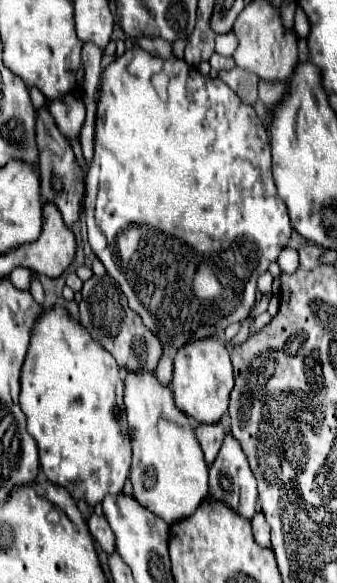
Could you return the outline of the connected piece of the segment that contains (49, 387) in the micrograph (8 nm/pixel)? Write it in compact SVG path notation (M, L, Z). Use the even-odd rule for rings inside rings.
M52 306L34 322L20 384L20 406L28 420L28 432L38 444L40 466L46 478L66 488L74 500L86 500L90 506L100 504L106 494L120 494L130 472L132 452L118 364L64 306Z

